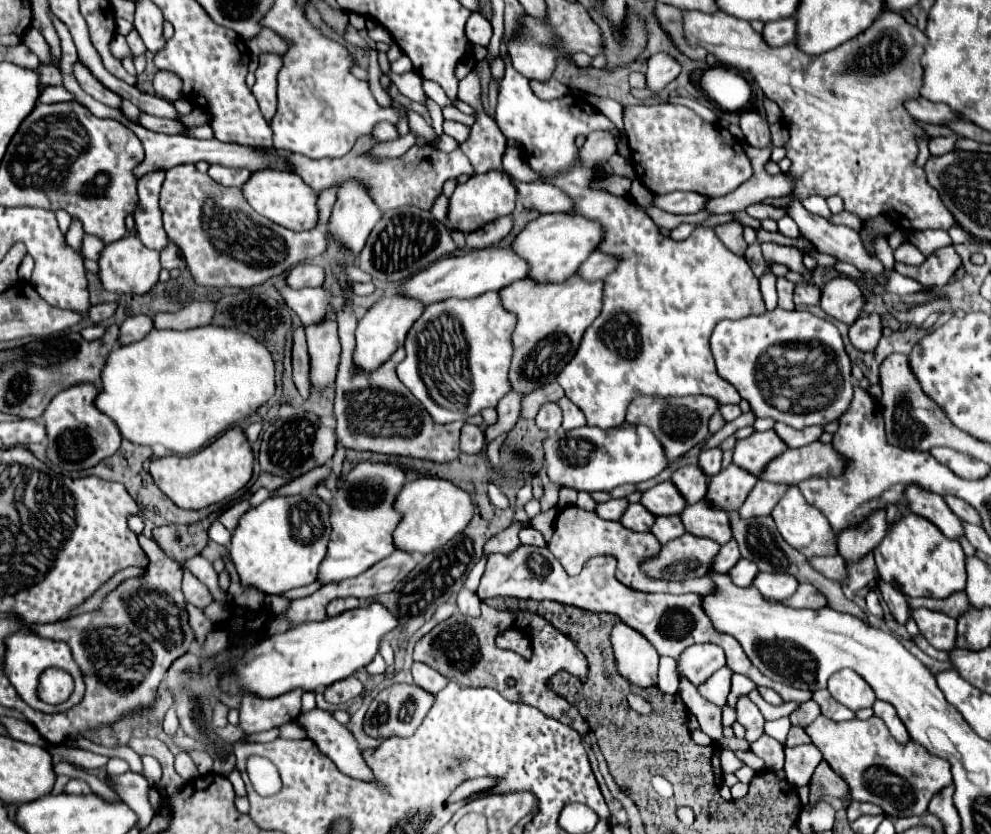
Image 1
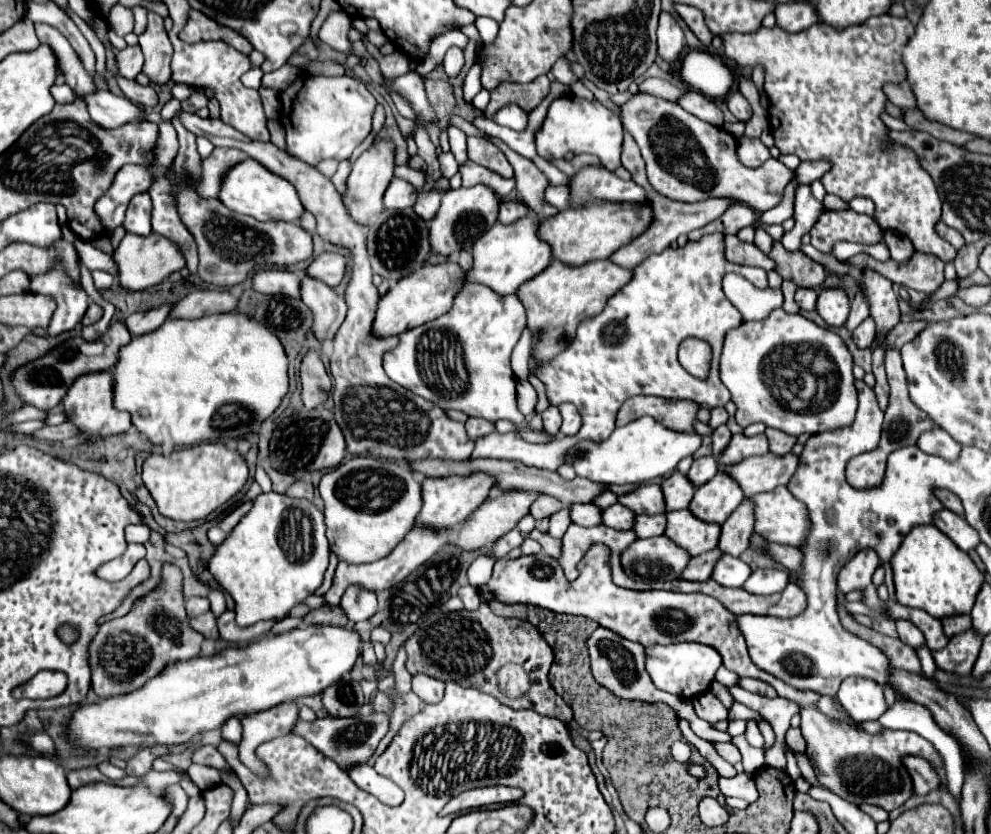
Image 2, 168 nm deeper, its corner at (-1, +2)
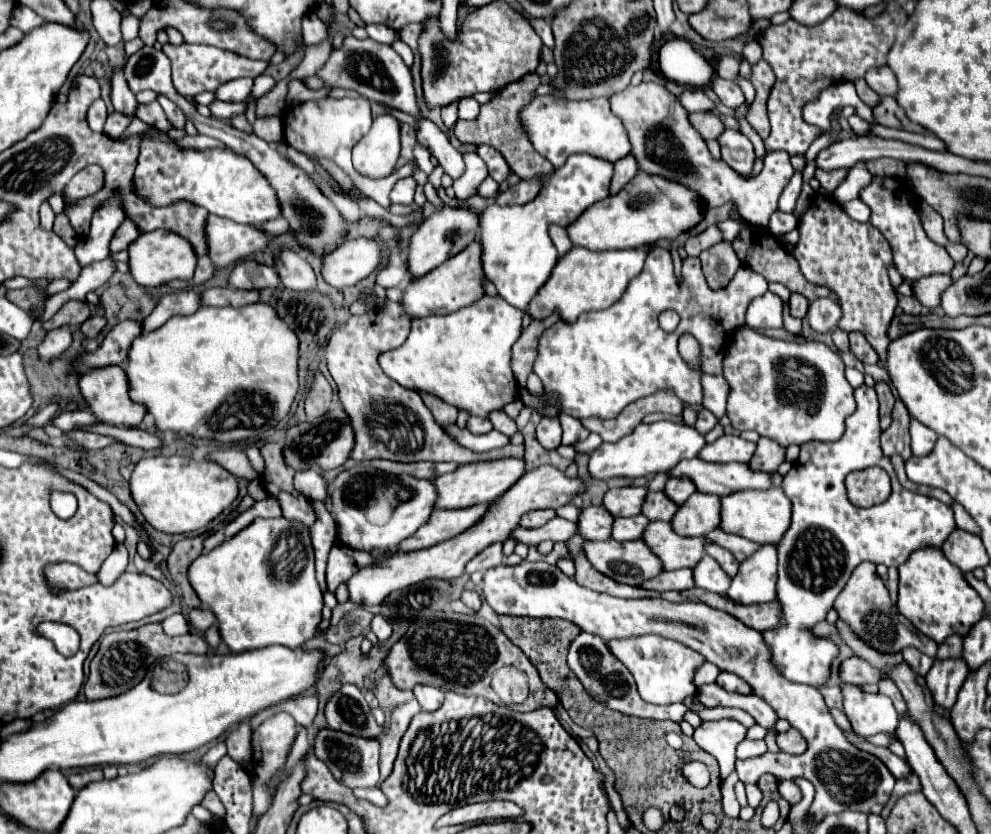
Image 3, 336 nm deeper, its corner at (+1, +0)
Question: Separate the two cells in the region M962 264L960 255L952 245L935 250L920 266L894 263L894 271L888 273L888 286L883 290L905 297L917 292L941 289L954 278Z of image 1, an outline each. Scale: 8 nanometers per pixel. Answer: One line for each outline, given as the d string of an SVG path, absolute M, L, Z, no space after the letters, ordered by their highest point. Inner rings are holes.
M952 245L935 250L926 257L920 266L907 266L903 263L894 263L894 270L905 277L914 279L927 290L941 289L954 278L954 273L962 264L960 255L955 252Z
M897 271L888 273L888 286L885 286L883 290L891 293L895 293L898 297L905 297L917 292L928 291L926 287L922 287L921 284L914 282L914 279L905 277Z

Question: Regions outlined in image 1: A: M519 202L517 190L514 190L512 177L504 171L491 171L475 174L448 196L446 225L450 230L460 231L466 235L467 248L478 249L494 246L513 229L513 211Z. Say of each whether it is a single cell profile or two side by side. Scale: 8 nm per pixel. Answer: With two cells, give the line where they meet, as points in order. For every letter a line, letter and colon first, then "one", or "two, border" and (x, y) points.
A: two, border (511, 214), (497, 217), (466, 236)

